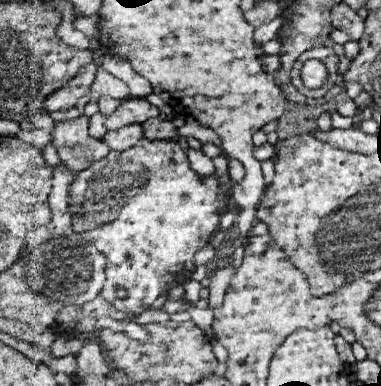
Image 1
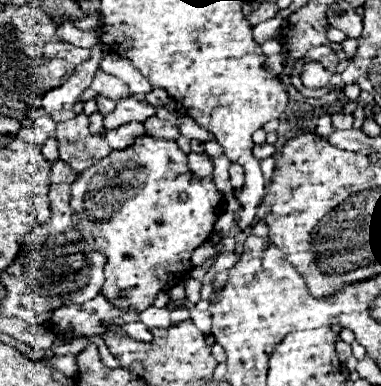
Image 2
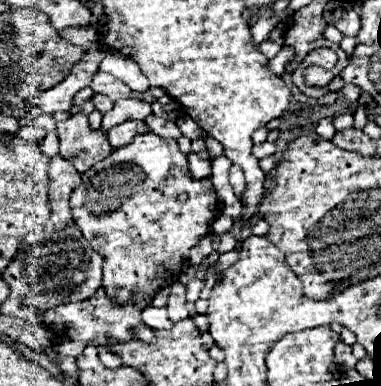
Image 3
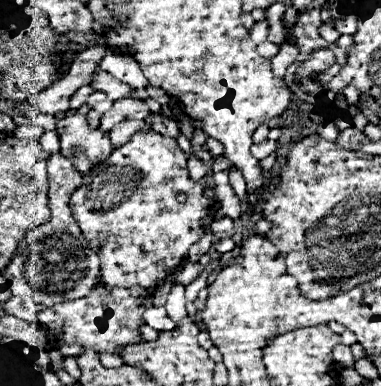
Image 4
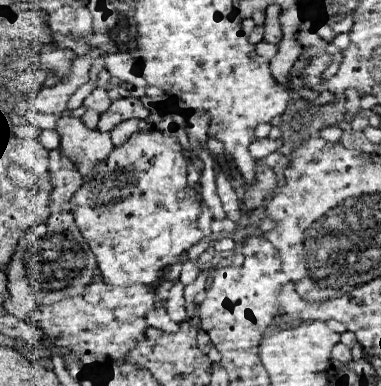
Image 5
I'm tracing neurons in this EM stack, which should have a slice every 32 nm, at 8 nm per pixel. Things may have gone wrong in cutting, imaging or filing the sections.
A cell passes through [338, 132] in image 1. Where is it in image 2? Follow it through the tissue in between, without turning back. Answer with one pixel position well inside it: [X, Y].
[355, 140]

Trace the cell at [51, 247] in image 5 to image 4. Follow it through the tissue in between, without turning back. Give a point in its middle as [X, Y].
[52, 265]

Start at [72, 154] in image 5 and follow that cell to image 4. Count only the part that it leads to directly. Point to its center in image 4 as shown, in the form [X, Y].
[86, 149]

